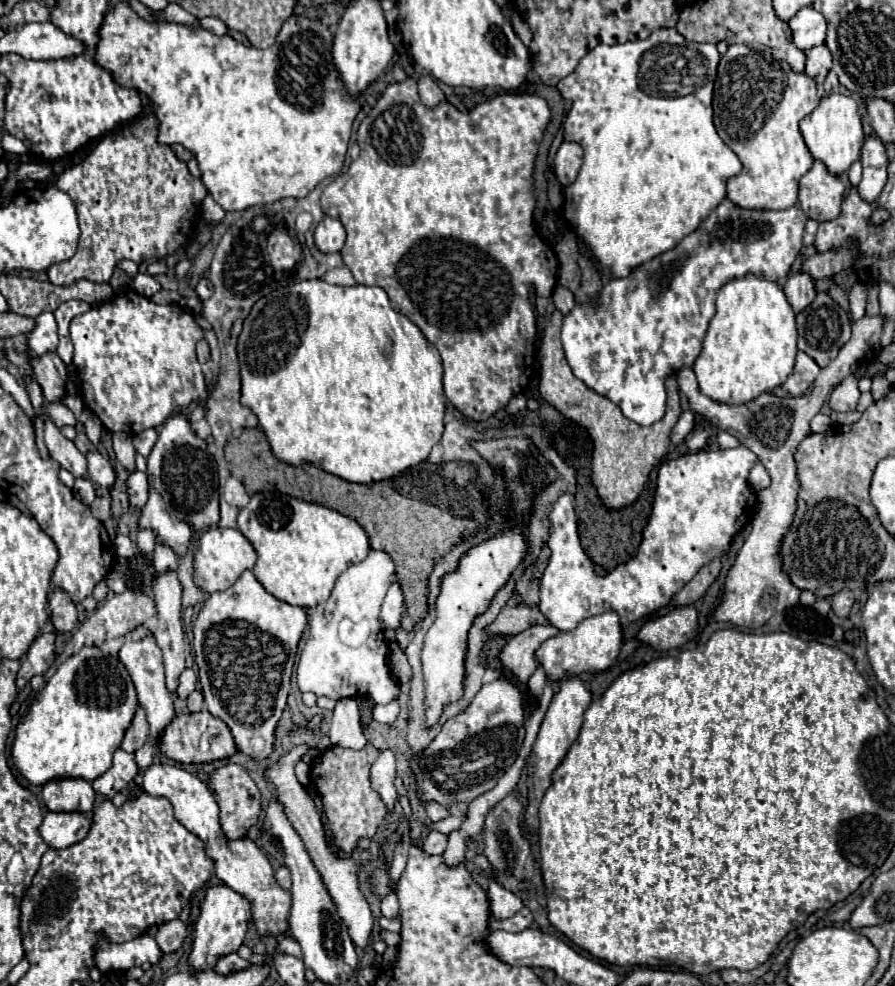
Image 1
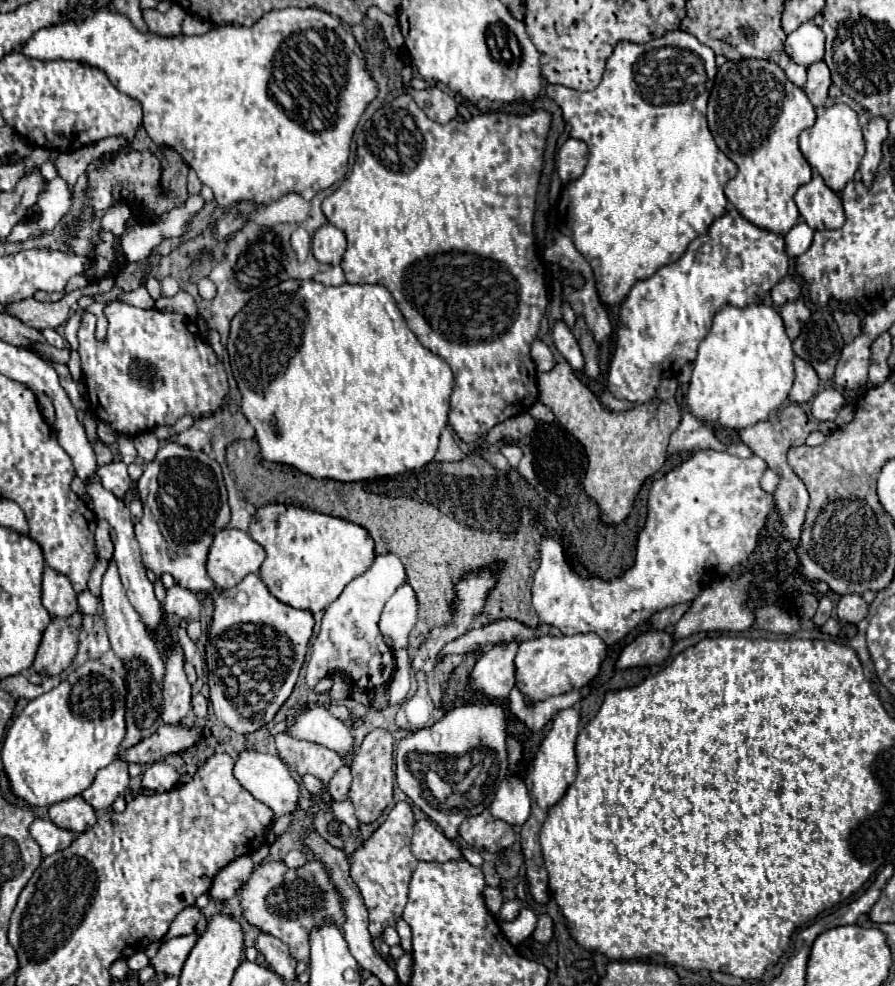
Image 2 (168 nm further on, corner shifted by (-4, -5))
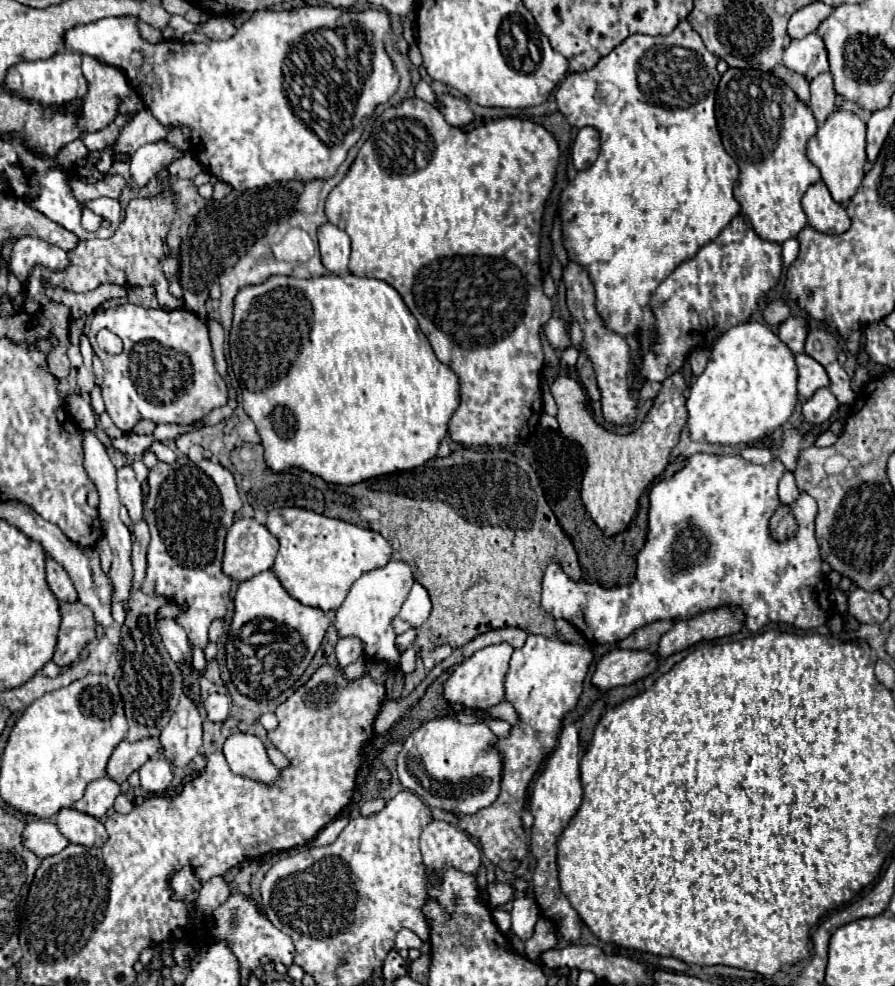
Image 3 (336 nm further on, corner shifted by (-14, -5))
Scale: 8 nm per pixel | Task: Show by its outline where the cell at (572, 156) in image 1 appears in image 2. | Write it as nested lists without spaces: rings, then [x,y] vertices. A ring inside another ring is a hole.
[[[568,139],[558,151],[558,175],[562,183],[576,181],[586,167],[588,161],[588,147],[584,141]]]

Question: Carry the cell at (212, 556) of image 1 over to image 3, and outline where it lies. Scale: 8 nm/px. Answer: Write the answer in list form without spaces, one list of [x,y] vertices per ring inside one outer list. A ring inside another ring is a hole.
[[[236,519],[226,535],[226,551],[222,561],[222,571],[234,581],[246,581],[262,571],[268,571],[274,565],[278,553],[278,539],[266,529],[266,525],[256,519]]]

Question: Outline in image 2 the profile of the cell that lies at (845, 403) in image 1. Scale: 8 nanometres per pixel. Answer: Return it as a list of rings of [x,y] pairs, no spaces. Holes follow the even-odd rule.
[[[824,389],[812,399],[812,415],[818,421],[830,421],[836,419],[838,411],[846,405],[846,399],[836,389]]]

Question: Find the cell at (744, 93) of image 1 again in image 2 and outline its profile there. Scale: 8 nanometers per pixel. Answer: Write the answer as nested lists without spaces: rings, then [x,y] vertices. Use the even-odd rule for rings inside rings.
[[[740,59],[726,61],[716,75],[714,89],[708,101],[708,125],[718,143],[718,147],[738,165],[738,175],[730,179],[724,187],[726,199],[746,217],[750,223],[760,229],[768,229],[774,233],[788,233],[798,223],[798,207],[794,203],[794,193],[802,183],[812,179],[812,167],[802,157],[798,147],[798,135],[802,129],[812,127],[816,121],[816,109],[810,105],[806,91],[792,81],[788,81],[786,73],[772,61],[766,59]]]

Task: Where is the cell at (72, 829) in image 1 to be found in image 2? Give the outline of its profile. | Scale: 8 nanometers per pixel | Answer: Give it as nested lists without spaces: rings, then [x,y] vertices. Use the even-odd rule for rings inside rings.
[[[36,819],[32,823],[30,835],[38,841],[44,855],[54,855],[56,851],[62,851],[62,849],[70,847],[74,837],[76,837],[72,831],[60,829],[52,821],[44,821],[44,819]]]

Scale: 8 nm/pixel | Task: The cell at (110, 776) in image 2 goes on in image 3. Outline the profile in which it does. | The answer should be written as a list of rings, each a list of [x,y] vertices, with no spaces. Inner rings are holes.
[[[108,777],[96,779],[86,787],[86,793],[80,801],[76,801],[72,807],[80,813],[92,815],[96,819],[102,819],[106,811],[114,805],[114,799],[120,795],[120,785]]]

